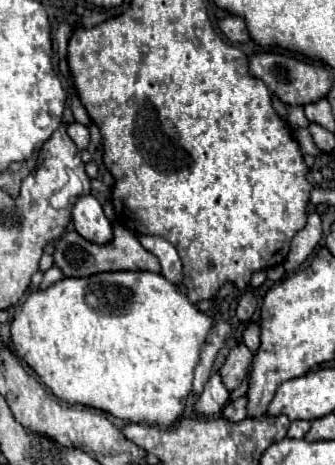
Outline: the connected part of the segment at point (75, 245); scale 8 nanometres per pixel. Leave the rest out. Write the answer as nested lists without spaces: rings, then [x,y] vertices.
[[[115,226],[113,240],[107,244],[95,244],[79,236],[75,230],[69,230],[55,242],[55,252],[53,252],[53,264],[63,272],[65,278],[87,278],[97,272],[111,272],[111,270],[149,270],[149,272],[159,272],[159,262],[157,258],[147,252],[137,236],[129,232],[123,226]]]

